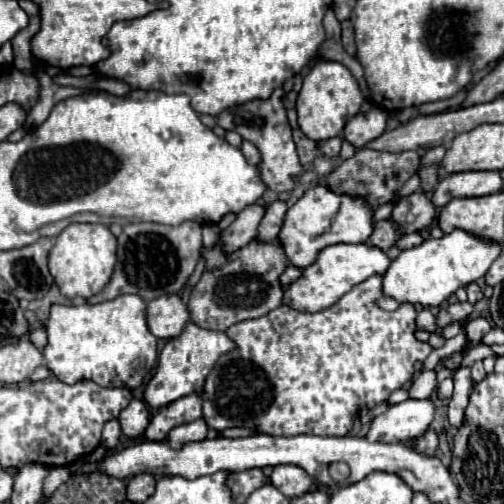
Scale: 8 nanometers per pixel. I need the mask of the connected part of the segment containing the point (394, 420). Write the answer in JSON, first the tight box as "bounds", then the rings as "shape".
{"bounds":[367,400,433,444],"shape":[[[405,400],[397,406],[387,408],[383,414],[373,418],[367,432],[369,442],[399,444],[421,436],[433,422],[433,402],[431,400]]]}

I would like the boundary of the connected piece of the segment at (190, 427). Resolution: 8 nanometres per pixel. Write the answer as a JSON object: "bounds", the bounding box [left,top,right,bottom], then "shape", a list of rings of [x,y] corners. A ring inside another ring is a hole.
{"bounds":[167,420,207,448],"shape":[[[195,420],[189,424],[181,424],[177,428],[173,428],[167,436],[167,442],[171,448],[183,448],[187,442],[195,442],[195,440],[205,440],[207,438],[207,426],[205,420]]]}

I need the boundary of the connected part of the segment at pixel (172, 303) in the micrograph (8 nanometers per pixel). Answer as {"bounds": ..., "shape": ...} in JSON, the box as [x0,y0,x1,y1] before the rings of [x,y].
{"bounds":[147,294,189,338],"shape":[[[167,294],[147,302],[147,328],[157,338],[175,338],[189,320],[189,310],[177,294]]]}

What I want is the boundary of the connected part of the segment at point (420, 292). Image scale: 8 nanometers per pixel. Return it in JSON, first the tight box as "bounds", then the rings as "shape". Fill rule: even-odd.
{"bounds":[383,230,501,306],"shape":[[[453,230],[443,238],[427,238],[421,246],[403,250],[387,268],[383,276],[383,294],[397,302],[411,302],[423,306],[441,306],[457,288],[483,278],[501,254],[501,244],[485,240],[465,230]]]}

